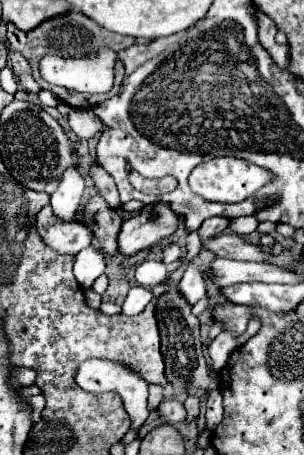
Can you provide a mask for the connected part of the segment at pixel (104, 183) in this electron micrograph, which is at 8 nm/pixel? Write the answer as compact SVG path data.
M93 165L89 169L89 175L99 191L99 195L115 209L119 211L121 209L121 199L119 199L119 193L117 193L117 187L115 187L115 181L113 177L109 177L109 173L105 173L105 169L101 169L99 165Z

